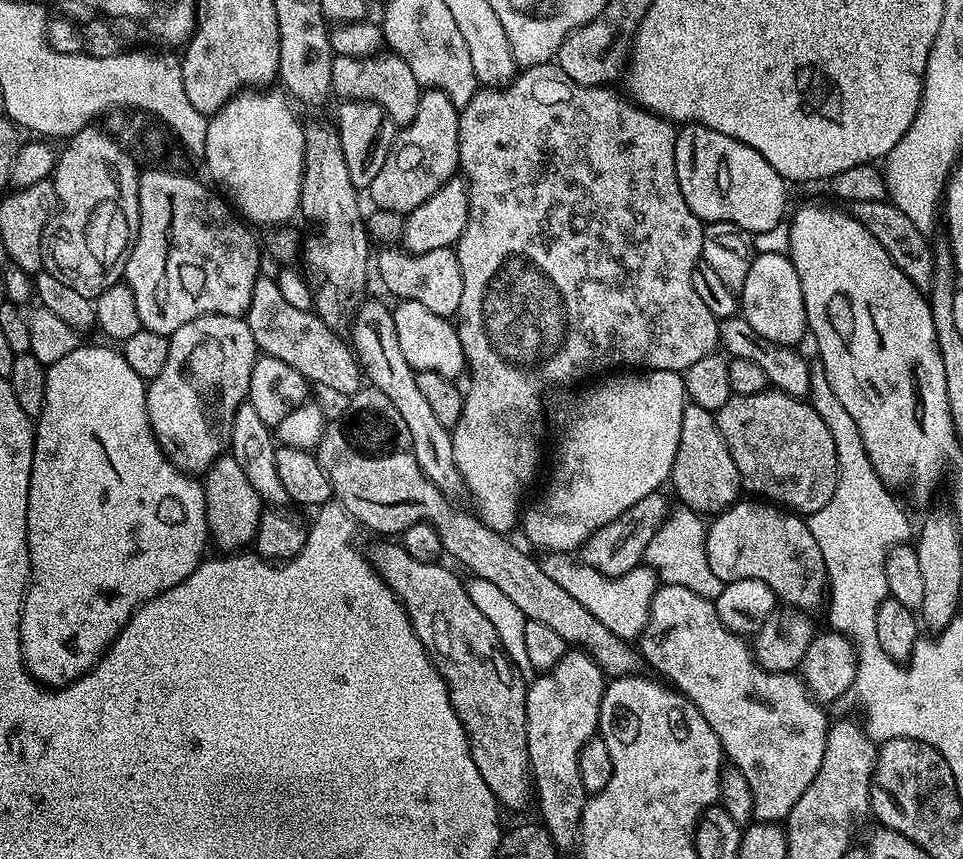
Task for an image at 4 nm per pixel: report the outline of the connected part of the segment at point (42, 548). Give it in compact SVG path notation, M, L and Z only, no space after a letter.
M81 346L70 350L66 358L58 358L58 362L47 365L46 368L46 402L42 406L42 414L34 424L36 445L32 455L32 473L26 506L28 553L32 556L32 570L28 591L24 594L24 607L20 610L20 657L24 659L30 675L51 689L63 688L64 685L72 684L86 675L103 658L137 608L150 598L178 586L178 582L182 582L182 578L189 576L200 565L200 561L205 559L204 547L210 544L204 485L189 473L175 468L160 449L160 443L157 442L150 426L146 410L147 397L146 382L130 368L123 351L117 349L115 352L112 348Z

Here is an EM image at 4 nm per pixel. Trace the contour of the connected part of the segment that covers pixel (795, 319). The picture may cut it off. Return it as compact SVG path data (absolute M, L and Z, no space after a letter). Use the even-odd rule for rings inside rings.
M762 252L752 257L750 274L746 274L746 282L738 294L738 308L746 322L762 334L770 342L778 342L789 346L799 345L799 340L808 332L806 306L802 298L802 282L798 282L798 270L794 270L792 257L782 252Z

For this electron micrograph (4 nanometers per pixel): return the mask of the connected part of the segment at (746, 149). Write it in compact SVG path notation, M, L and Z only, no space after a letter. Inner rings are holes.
M701 124L683 125L676 133L674 166L682 198L701 222L730 222L743 232L755 234L774 230L785 219L788 192L783 176L762 158L758 150L718 134Z

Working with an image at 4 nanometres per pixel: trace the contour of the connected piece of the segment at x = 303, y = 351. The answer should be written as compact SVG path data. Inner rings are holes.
M261 274L256 277L254 294L250 294L250 306L246 313L246 319L250 326L250 334L254 334L256 347L263 355L273 356L282 362L286 362L287 366L293 367L313 385L321 384L322 387L329 388L330 391L337 392L344 398L351 398L362 386L362 369L353 349L345 341L344 345L340 341L341 337L323 324L315 311L298 310L297 307L290 306L282 298L281 291L278 290L275 279L271 275L268 277L267 274Z

